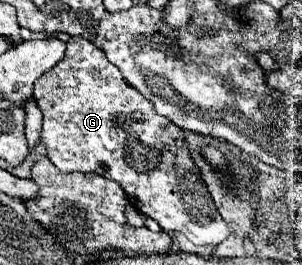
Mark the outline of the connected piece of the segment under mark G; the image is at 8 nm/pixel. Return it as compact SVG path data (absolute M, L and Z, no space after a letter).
M72 37L66 45L68 49L64 59L46 71L34 85L34 99L44 115L42 143L46 145L48 159L62 171L98 173L114 179L126 191L130 203L146 217L158 221L164 231L180 231L194 245L220 245L230 235L230 229L216 211L216 205L200 179L200 173L188 153L184 131L166 117L158 115L152 109L152 103L124 81L116 65L112 65L96 45L82 37Z

